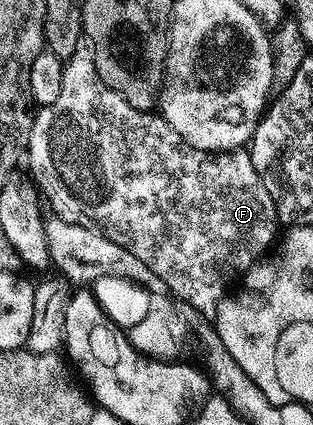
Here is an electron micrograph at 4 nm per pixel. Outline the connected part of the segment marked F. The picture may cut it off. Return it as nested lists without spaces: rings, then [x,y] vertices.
[[[87,43],[74,47],[74,55],[67,57],[63,64],[62,91],[58,94],[56,102],[43,106],[33,116],[32,130],[26,150],[26,165],[28,161],[29,167],[32,168],[32,177],[36,180],[37,187],[40,188],[40,191],[38,190],[39,196],[41,198],[44,196],[48,200],[49,207],[52,208],[51,212],[66,223],[95,227],[114,243],[126,247],[126,251],[138,255],[138,259],[142,259],[142,263],[146,263],[150,267],[150,271],[154,271],[154,275],[160,277],[161,286],[177,302],[183,303],[182,301],[185,301],[190,308],[196,309],[192,311],[195,311],[199,316],[209,319],[215,318],[218,303],[229,292],[228,284],[231,281],[239,282],[244,274],[273,248],[274,242],[277,240],[278,222],[274,199],[270,199],[270,191],[266,191],[258,171],[254,171],[251,152],[247,148],[241,147],[222,153],[208,153],[205,149],[199,149],[183,141],[178,135],[178,131],[174,131],[174,127],[170,127],[170,123],[166,123],[163,116],[152,111],[130,107],[130,103],[126,103],[126,99],[122,99],[122,95],[118,95],[118,91],[114,91],[110,87],[106,87],[106,83],[102,83],[102,79],[94,67],[92,47]]]

